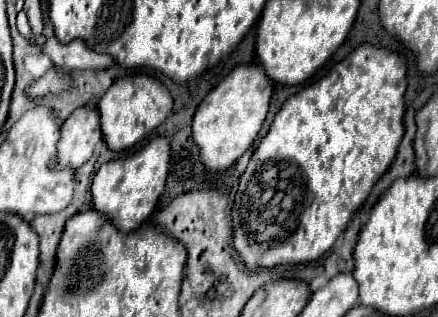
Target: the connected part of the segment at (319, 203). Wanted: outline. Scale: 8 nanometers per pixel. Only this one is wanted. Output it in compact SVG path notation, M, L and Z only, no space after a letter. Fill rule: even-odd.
M359 45L327 77L285 101L269 133L255 149L247 171L241 175L233 201L233 243L247 267L271 269L277 265L311 263L333 247L397 155L403 137L405 77L407 65L397 53L373 45ZM261 241L269 243L267 251L259 251Z

